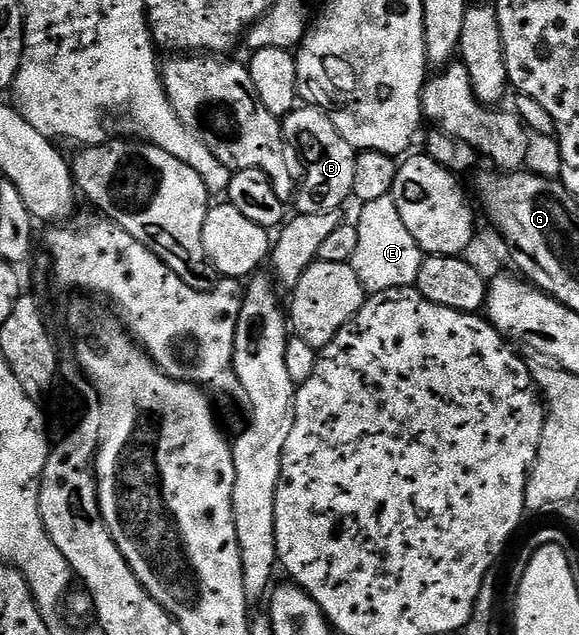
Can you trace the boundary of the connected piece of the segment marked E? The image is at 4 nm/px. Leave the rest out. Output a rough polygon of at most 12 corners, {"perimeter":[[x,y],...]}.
{"perimeter":[[392,195],[361,204],[366,293],[416,285],[423,253]]}

